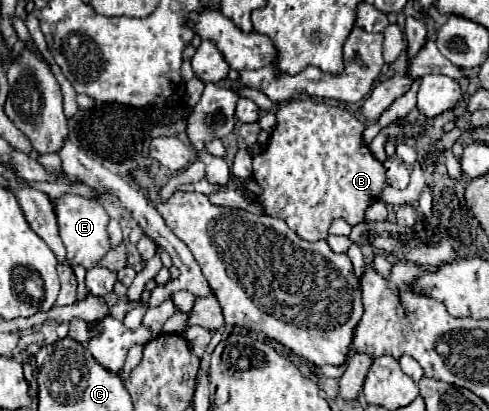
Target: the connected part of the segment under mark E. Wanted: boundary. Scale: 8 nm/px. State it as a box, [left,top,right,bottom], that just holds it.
[54,194,110,268]

